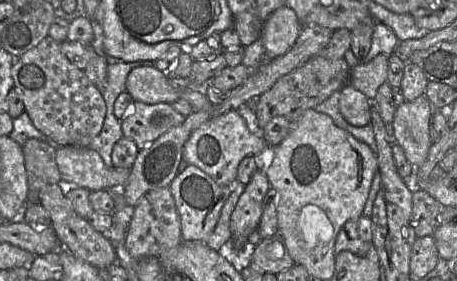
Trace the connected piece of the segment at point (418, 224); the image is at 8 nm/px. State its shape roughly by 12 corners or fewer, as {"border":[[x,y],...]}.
{"border":[[417,184],[410,225],[416,237],[432,236],[441,204]]}

